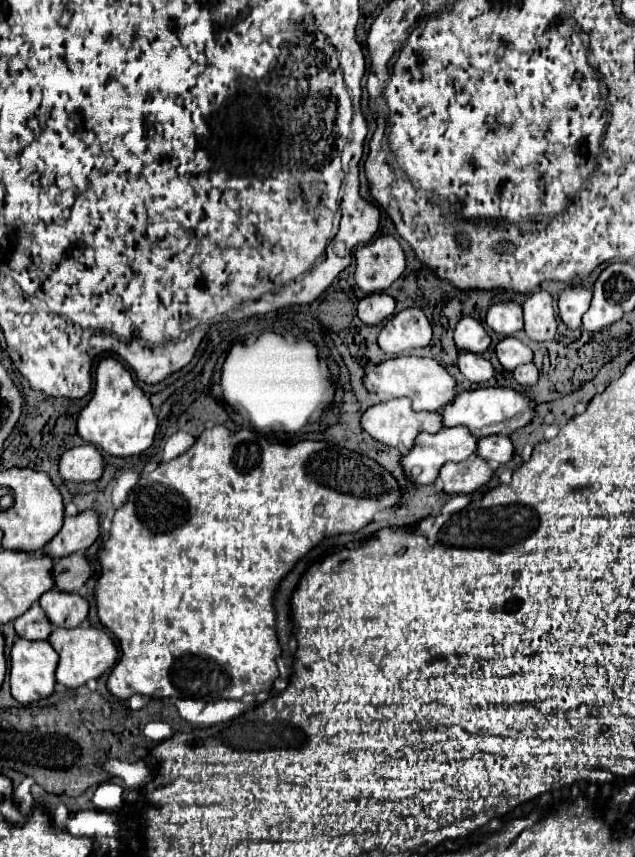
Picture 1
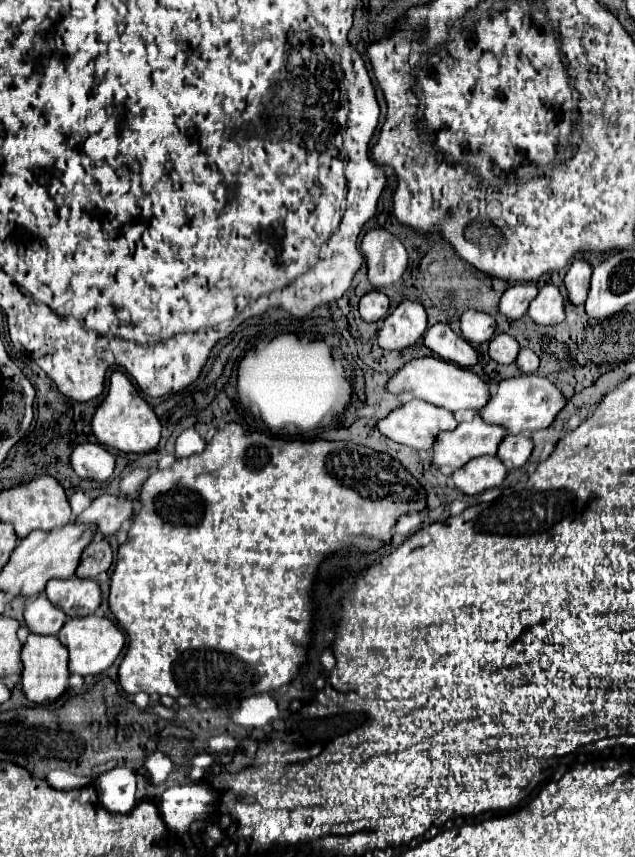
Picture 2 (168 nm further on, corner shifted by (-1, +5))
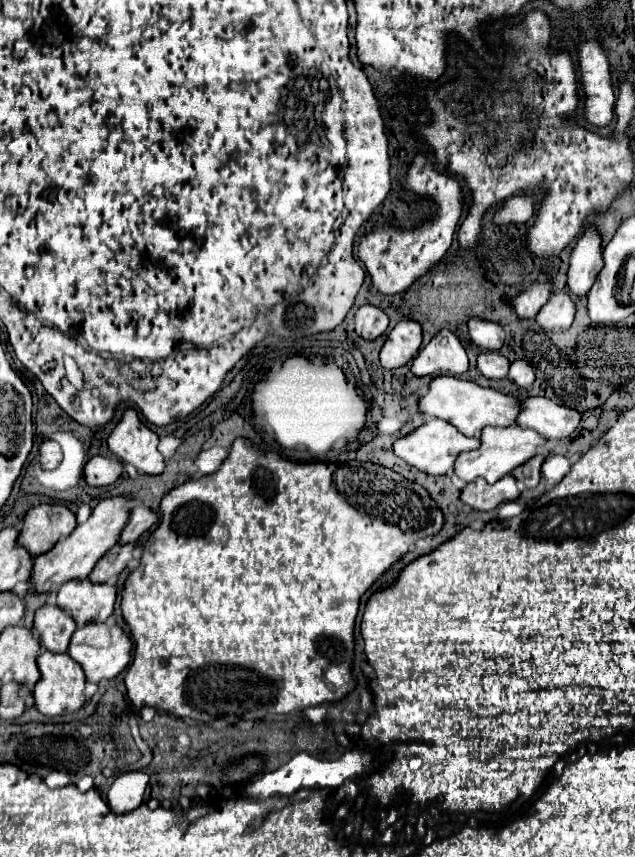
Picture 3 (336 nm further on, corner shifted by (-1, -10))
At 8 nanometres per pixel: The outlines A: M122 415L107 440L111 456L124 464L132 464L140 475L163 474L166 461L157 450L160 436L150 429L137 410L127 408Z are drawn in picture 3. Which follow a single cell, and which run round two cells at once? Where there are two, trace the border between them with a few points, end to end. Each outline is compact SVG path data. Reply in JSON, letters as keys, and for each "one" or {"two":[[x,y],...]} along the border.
{"A":"one"}

